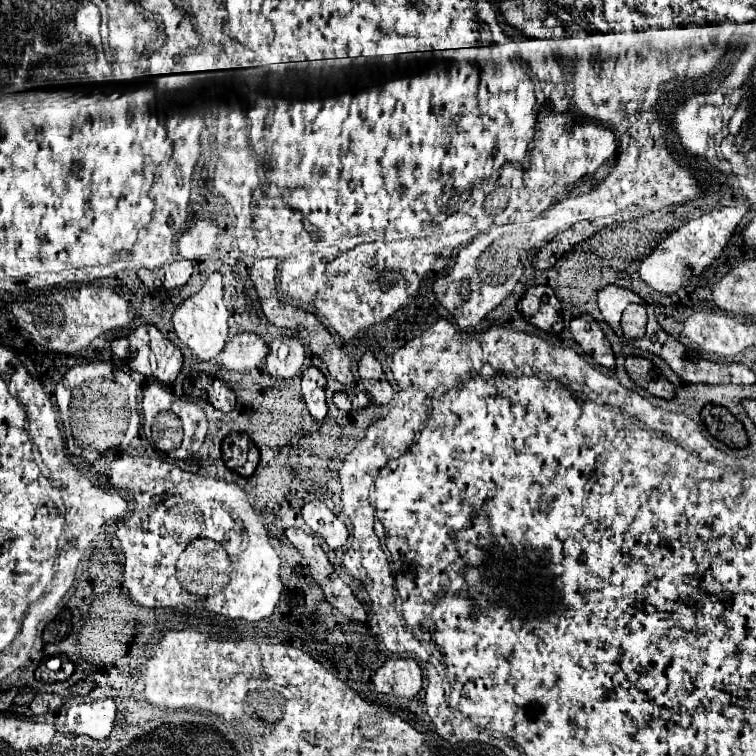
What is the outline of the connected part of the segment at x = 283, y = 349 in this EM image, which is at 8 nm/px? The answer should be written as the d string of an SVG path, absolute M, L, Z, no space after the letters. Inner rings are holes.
M275 338L269 344L269 354L265 358L265 366L273 378L289 380L301 370L303 360L305 360L305 348L299 340Z

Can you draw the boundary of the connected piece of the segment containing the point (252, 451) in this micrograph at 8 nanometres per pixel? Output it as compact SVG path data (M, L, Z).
M231 434L223 442L223 462L239 476L251 476L259 464L259 450L245 434Z

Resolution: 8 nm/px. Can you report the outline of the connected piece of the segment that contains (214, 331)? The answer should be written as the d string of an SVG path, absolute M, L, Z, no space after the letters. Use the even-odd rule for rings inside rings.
M215 272L209 276L209 280L205 282L205 286L193 294L191 298L187 298L175 312L173 312L173 330L177 334L177 338L191 348L199 360L209 362L211 358L215 358L223 346L225 346L225 338L227 338L227 322L229 322L229 310L223 302L223 284L221 284L221 274Z

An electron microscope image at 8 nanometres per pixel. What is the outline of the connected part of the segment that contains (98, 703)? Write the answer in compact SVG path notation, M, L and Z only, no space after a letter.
M113 698L91 700L91 702L73 702L69 706L69 724L71 724L73 732L75 732L75 726L85 724L85 730L81 734L89 734L95 740L105 740L105 738L109 738L109 734L113 730L115 716L111 716L111 714L115 714L115 708L117 708L117 702Z

